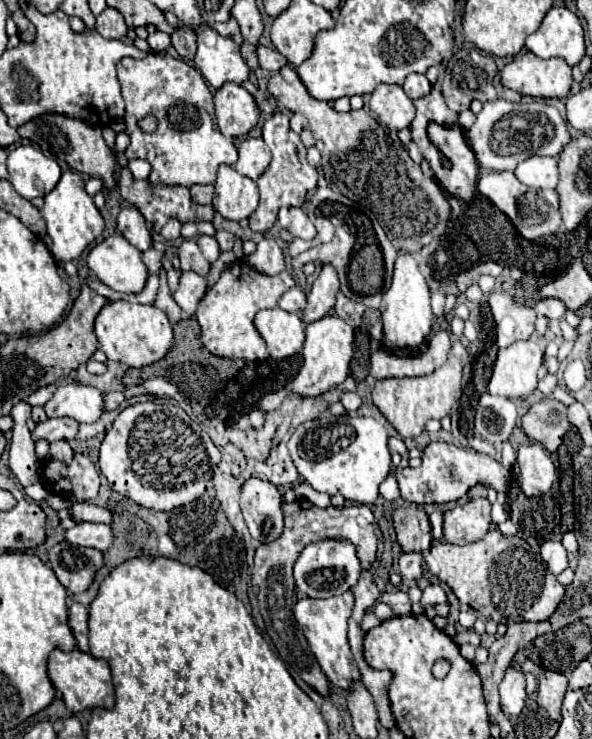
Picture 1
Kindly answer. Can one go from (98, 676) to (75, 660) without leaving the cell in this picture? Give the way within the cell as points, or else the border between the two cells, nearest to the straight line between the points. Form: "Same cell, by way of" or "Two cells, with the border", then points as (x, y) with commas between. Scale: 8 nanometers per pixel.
Same cell, by way of (97, 673)

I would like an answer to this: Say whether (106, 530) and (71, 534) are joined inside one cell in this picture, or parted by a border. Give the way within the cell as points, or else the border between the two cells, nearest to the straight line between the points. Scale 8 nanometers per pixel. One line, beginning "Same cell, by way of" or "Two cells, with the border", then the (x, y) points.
Same cell, by way of (88, 531)

